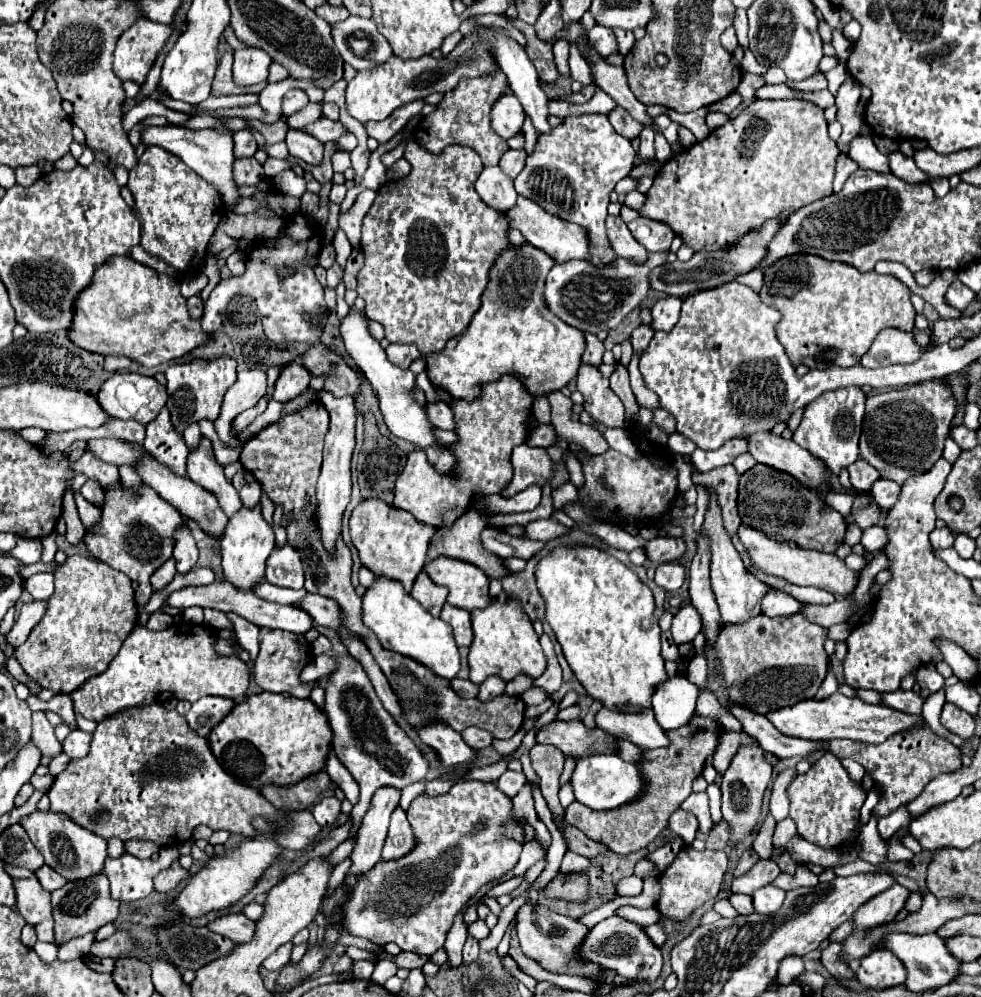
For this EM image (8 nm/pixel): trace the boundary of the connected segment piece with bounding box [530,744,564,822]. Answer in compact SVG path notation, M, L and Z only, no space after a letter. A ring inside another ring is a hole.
M536 744L530 750L530 758L532 758L532 766L534 766L536 774L540 776L542 796L546 798L548 808L552 810L552 816L558 818L558 822L560 822L564 812L558 802L558 778L564 768L564 754L562 754L562 750L556 750L556 746Z

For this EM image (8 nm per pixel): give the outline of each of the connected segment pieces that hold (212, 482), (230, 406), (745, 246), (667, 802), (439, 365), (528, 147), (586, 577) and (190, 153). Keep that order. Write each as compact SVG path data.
M206 438L188 456L188 478L198 486L202 486L204 490L212 492L228 518L232 518L242 508L238 492L226 480L224 468L216 462L212 454L212 444Z
M244 370L238 372L238 380L232 384L232 388L228 388L224 402L222 402L222 412L218 416L218 420L214 422L216 432L220 434L220 440L226 442L228 446L236 446L238 438L232 438L232 434L228 434L228 422L232 422L232 418L252 406L256 406L256 402L266 394L266 372L264 370Z
M766 222L764 230L756 232L756 234L748 234L750 238L744 238L744 242L740 242L740 246L728 248L724 250L724 254L720 252L696 252L688 262L672 262L672 264L662 264L656 270L650 272L648 280L650 280L650 288L664 292L668 296L678 296L678 298L686 298L692 292L704 290L704 288L716 288L720 284L732 282L742 274L748 274L750 270L754 270L760 264L760 258L764 258L766 254L766 244L768 240L772 240L772 236L776 234L776 230L780 228L780 222Z
M694 716L688 726L666 732L672 746L644 752L644 760L638 762L642 774L648 778L648 794L640 798L640 802L630 802L628 806L620 806L620 810L610 812L594 812L578 802L572 802L564 816L566 822L616 854L630 854L648 846L666 828L670 814L678 810L680 804L690 796L694 778L702 774L706 758L716 750L720 730L722 728L718 722L704 716Z
M532 244L504 250L490 270L490 282L482 294L482 306L470 326L452 338L444 350L426 356L426 372L432 386L442 388L454 400L476 400L486 382L510 374L520 378L532 396L548 396L564 388L582 362L584 336L560 322L544 306L544 280L556 262Z
M526 116L524 120L522 131L524 132L525 139L526 139L524 150L529 155L534 150L534 146L537 140L537 133L532 125L532 121L530 120L530 118L528 118L528 116Z
M590 546L556 548L538 564L536 584L546 600L546 620L562 646L568 666L584 690L594 700L600 700L608 710L626 710L636 714L644 708L652 708L652 694L662 682L668 680L664 658L660 654L662 630L658 626L658 618L654 616L652 590L614 556Z
M152 126L152 128L144 130L142 142L162 146L168 152L176 154L182 162L186 162L194 172L198 172L206 182L210 182L214 186L214 190L218 192L218 196L228 212L240 202L242 196L232 178L232 162L234 162L232 134L218 134L214 130L186 130L182 126L160 126L160 128Z

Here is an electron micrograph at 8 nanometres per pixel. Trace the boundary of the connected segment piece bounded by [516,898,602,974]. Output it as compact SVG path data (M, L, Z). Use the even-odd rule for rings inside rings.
M526 898L526 902L516 912L516 934L520 940L522 952L550 972L558 972L558 974L564 974L564 972L570 972L570 974L602 972L596 966L580 966L580 962L566 962L566 956L572 952L572 948L580 946L580 938L584 938L586 932L588 932L588 928L584 924L580 924L578 920L550 912L550 908L546 904L540 904L540 902L532 904L530 898Z

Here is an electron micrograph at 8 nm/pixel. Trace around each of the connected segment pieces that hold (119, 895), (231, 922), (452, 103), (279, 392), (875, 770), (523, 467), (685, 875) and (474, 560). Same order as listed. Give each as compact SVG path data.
M172 846L172 848L160 848L160 854L158 854L158 860L140 860L132 854L122 854L120 858L108 858L106 866L104 866L104 874L108 876L110 880L110 892L112 892L112 898L114 900L140 900L140 898L146 898L154 886L152 886L152 878L160 872L160 870L166 870L168 864L172 864L176 858L180 856L178 848Z
M228 914L228 916L222 916L218 920L214 920L210 926L208 926L212 932L216 934L222 934L226 938L230 938L232 942L252 942L254 940L254 934L256 934L256 922L246 918L244 914Z
M494 70L494 72L486 72L478 78L462 78L456 88L452 88L450 92L444 94L442 102L436 106L436 110L428 116L424 116L412 130L414 140L428 150L430 154L442 154L446 146L450 144L458 144L458 146L468 146L472 150L476 150L482 158L484 164L498 164L502 154L509 147L507 141L501 138L492 130L490 126L490 110L494 106L494 102L506 92L508 84L506 84L506 76L502 70Z
M290 362L282 368L280 378L276 380L276 388L272 398L278 402L290 402L292 398L300 396L308 384L310 384L310 374L308 370L304 370L304 366L300 366L298 362Z
M928 724L894 734L892 738L888 738L882 744L866 744L866 742L836 738L830 742L830 752L836 758L852 758L852 760L860 762L864 766L864 770L868 774L872 774L874 782L878 782L882 786L882 800L874 808L874 814L878 818L890 814L892 810L896 810L902 804L912 802L932 778L958 770L962 766L960 750L948 738L934 734Z
M520 444L512 450L510 462L514 468L514 476L508 482L508 486L500 492L500 496L504 498L510 498L534 484L540 488L544 484L550 484L550 488L556 490L570 478L564 462L554 464L546 448L530 448L526 444Z
M686 846L684 850L680 850L676 860L660 876L660 898L656 902L656 908L660 910L660 914L668 916L670 920L684 922L686 918L692 916L692 912L696 908L706 904L708 900L716 898L716 894L720 892L720 886L722 886L726 866L728 866L726 852L722 852L722 850L696 852L694 848Z
M468 510L452 526L436 530L436 534L430 540L428 560L434 560L438 556L448 556L478 566L488 578L508 576L510 570L504 564L504 560L482 546L480 542L482 528L484 522L480 522L480 514Z

